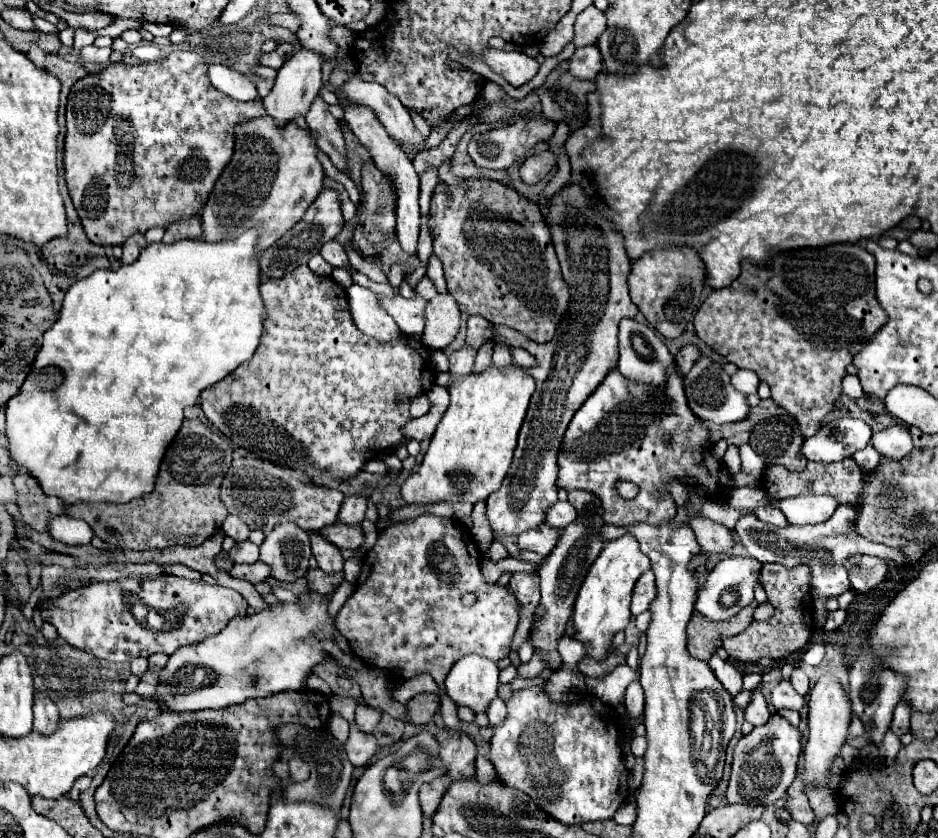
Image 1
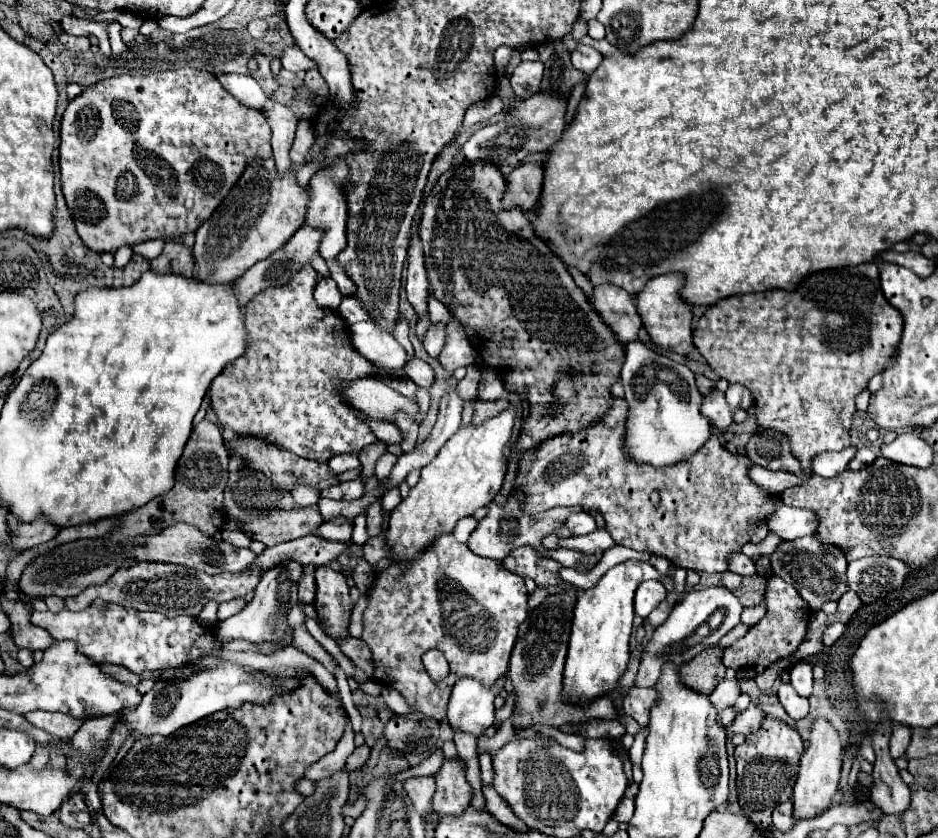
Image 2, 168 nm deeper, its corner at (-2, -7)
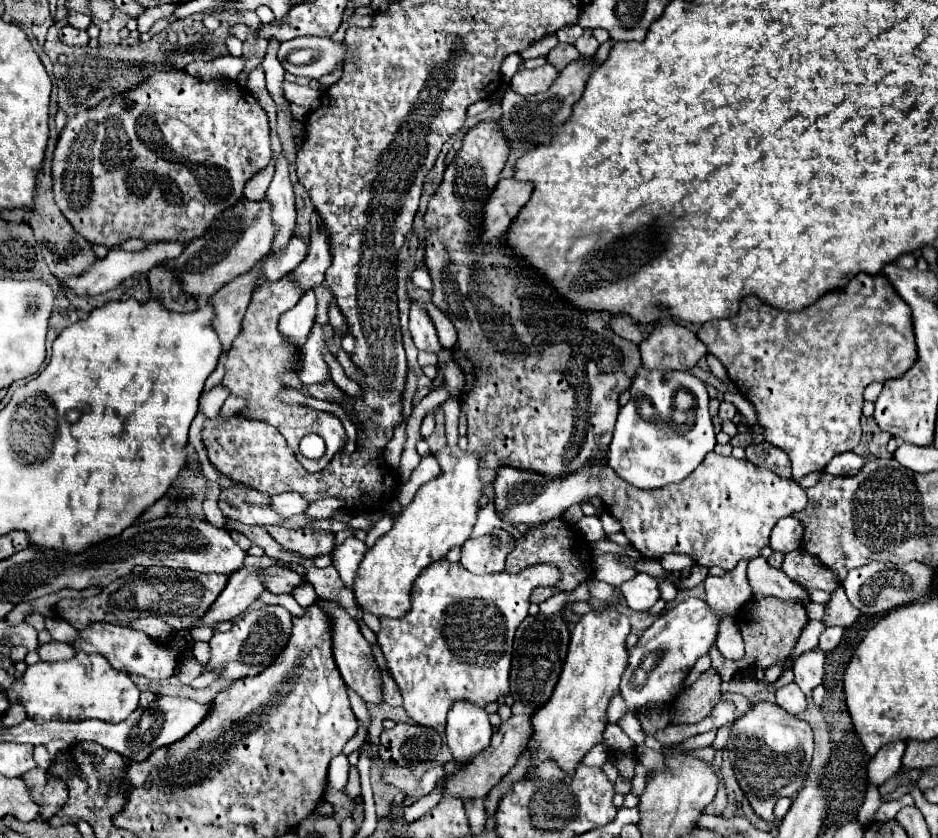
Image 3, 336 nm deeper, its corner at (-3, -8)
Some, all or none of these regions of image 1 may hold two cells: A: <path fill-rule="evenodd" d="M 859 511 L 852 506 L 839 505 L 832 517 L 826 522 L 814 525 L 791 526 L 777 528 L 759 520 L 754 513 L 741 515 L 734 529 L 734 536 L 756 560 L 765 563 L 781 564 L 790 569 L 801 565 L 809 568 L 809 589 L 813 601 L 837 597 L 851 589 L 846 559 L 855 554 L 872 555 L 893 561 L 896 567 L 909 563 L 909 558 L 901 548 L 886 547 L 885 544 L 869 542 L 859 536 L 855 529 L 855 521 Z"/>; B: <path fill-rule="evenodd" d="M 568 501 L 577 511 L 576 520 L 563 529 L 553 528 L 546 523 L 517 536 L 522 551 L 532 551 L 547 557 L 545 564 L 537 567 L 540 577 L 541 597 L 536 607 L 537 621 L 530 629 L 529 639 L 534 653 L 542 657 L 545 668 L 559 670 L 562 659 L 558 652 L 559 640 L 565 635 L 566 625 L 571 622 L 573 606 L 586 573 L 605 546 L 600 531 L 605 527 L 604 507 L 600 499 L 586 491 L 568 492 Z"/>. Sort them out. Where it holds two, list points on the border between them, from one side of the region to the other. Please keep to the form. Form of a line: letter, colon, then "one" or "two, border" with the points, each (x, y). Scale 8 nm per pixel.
A: one
B: two, border (561, 529), (555, 546), (546, 556)

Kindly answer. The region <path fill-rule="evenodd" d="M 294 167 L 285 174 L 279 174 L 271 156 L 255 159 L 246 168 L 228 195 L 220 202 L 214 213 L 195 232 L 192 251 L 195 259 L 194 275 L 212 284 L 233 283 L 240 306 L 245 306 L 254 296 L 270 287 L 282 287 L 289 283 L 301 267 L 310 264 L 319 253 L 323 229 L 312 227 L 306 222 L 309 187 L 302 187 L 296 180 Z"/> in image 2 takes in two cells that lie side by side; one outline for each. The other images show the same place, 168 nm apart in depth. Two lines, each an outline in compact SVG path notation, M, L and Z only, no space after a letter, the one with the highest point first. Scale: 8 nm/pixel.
M273 156L246 164L228 195L195 232L194 275L207 283L233 283L258 261L282 248L306 222L309 187L302 187L296 179L294 167L279 174Z
M304 224L292 235L291 239L289 239L282 248L274 251L274 253L266 257L266 259L258 261L258 263L250 267L248 271L244 272L242 276L238 277L238 279L233 282L233 287L236 291L240 306L245 306L251 299L254 299L254 296L262 291L266 291L266 289L270 287L282 287L286 285L286 283L289 283L297 271L300 271L301 267L310 264L314 255L319 253L322 237L323 229Z

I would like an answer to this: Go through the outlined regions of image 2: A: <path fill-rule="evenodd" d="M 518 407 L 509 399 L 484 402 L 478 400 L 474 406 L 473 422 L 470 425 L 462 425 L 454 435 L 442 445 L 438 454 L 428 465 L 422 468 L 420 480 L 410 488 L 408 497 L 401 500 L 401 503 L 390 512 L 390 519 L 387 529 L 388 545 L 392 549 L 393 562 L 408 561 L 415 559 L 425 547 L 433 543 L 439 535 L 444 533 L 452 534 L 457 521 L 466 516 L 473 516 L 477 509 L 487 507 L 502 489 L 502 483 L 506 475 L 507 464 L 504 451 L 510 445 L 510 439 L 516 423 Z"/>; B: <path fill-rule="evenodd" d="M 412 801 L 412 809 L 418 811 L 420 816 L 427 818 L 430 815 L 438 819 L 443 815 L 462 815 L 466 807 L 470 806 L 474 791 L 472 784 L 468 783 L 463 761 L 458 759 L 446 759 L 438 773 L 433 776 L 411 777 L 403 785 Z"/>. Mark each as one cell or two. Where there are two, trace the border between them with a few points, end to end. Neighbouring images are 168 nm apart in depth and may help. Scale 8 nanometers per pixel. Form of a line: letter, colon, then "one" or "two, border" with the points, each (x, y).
A: two, border (509, 403), (495, 415), (486, 418), (482, 422), (473, 422)
B: two, border (433, 775), (435, 783), (435, 790), (431, 800), (431, 810), (433, 813)

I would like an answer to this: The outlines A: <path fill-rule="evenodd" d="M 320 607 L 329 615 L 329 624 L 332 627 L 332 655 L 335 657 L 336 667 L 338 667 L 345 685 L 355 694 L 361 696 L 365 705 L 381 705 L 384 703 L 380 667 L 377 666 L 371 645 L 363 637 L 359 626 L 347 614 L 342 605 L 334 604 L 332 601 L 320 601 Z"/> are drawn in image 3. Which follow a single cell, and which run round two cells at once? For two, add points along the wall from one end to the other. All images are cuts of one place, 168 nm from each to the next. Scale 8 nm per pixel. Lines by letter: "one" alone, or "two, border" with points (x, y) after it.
A: one

